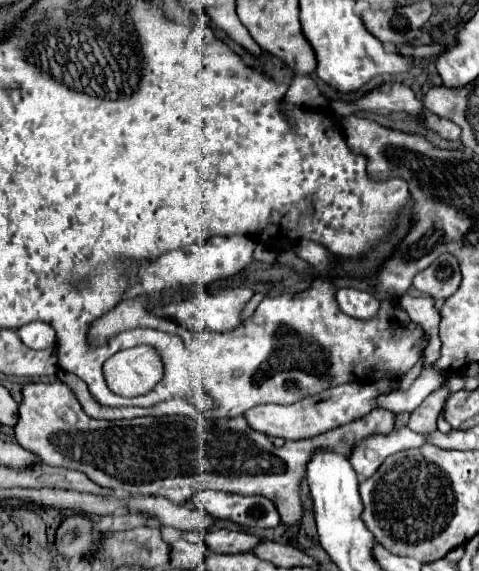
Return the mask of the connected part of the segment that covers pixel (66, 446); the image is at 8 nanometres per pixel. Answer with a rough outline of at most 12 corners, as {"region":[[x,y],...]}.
{"region":[[59,380],[24,384],[16,440],[104,488],[200,488],[302,520],[318,450],[388,434],[378,408],[272,446],[244,416],[94,420]]}

